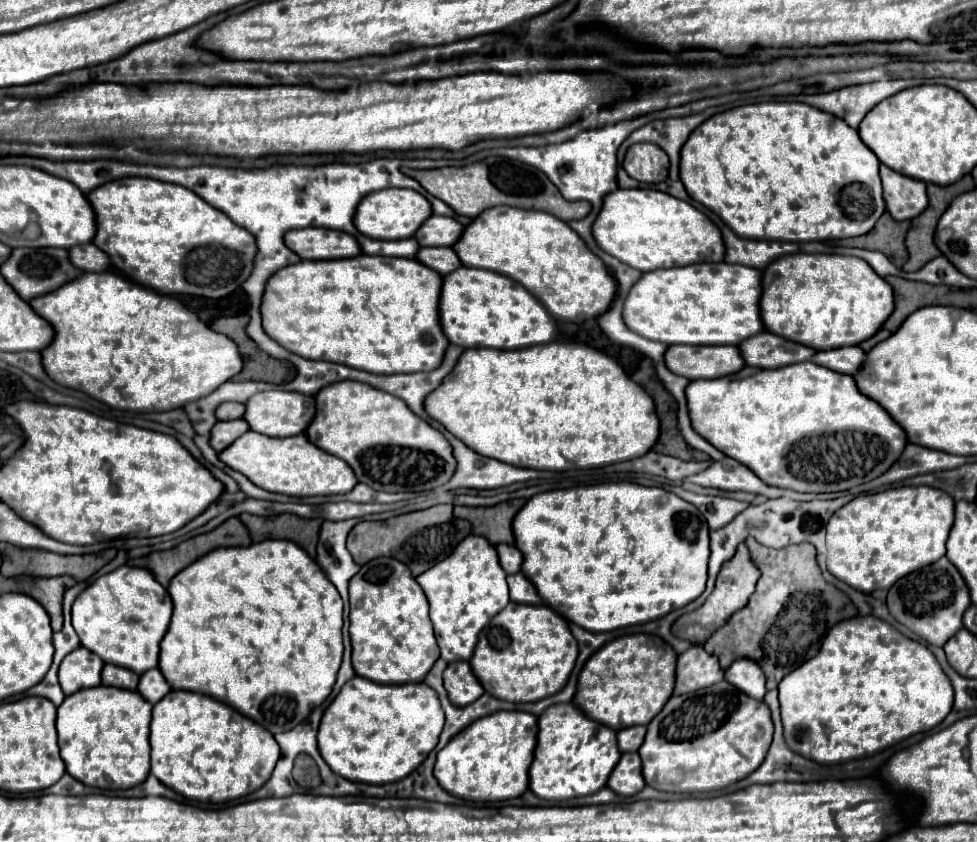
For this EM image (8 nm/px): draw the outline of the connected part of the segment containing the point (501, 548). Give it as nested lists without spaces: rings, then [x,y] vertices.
[[[500,543],[500,545],[496,545],[496,551],[498,551],[500,565],[502,565],[502,569],[504,569],[508,575],[520,571],[520,567],[522,567],[522,553],[520,553],[514,545]]]

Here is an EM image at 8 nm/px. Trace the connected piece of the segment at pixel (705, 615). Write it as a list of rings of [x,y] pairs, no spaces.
[[[744,543],[738,545],[736,555],[722,565],[722,569],[720,569],[720,573],[718,573],[718,579],[716,579],[716,587],[714,587],[714,591],[710,593],[710,597],[706,599],[706,603],[704,603],[702,607],[698,607],[696,611],[684,613],[682,617],[678,617],[676,623],[672,625],[672,633],[674,633],[676,637],[688,639],[688,641],[692,641],[692,643],[706,643],[706,639],[708,639],[716,629],[720,629],[720,627],[730,619],[730,615],[734,615],[738,609],[742,609],[742,607],[748,603],[750,595],[754,593],[754,587],[756,587],[758,577],[760,577],[760,571],[758,571],[758,567],[754,565],[754,561],[750,559],[748,547],[746,547]]]

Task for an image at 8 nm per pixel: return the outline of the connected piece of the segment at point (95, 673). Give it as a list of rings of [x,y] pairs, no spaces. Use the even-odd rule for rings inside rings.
[[[86,647],[74,649],[74,653],[68,653],[60,665],[60,685],[66,695],[100,685],[100,671],[104,667],[104,661],[90,653]]]

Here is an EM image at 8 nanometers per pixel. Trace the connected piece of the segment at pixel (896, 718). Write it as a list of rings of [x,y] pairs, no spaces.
[[[858,615],[834,625],[824,639],[820,653],[806,661],[806,665],[794,669],[790,677],[782,679],[778,691],[786,743],[794,753],[802,753],[804,757],[824,765],[868,757],[910,735],[930,731],[952,711],[954,701],[952,683],[932,651],[872,615]]]

